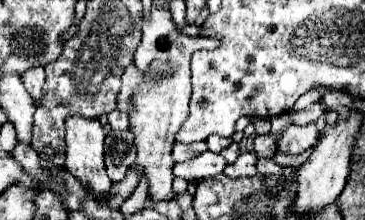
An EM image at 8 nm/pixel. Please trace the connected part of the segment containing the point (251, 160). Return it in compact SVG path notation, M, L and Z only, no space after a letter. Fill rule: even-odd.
M242 152L234 164L224 168L224 174L230 178L244 178L244 176L254 176L256 174L256 162L258 158L252 152Z

